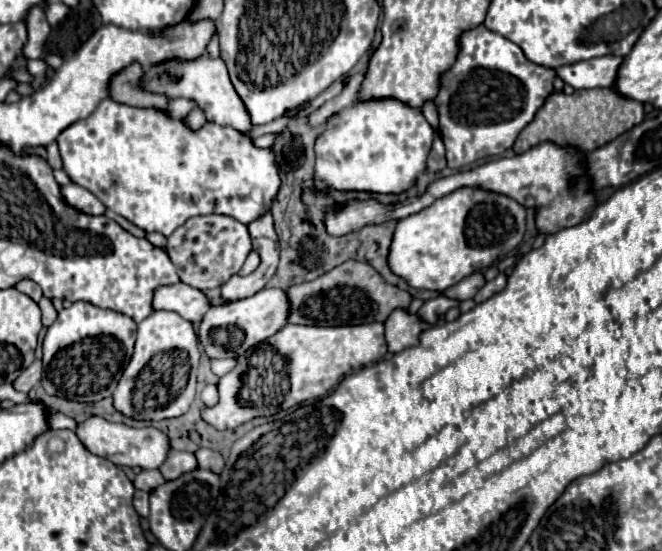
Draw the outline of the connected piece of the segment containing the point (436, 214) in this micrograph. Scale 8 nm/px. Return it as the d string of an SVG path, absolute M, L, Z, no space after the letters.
M460 187L398 223L388 257L390 269L416 289L446 291L516 249L524 229L526 209L514 199L480 187Z

